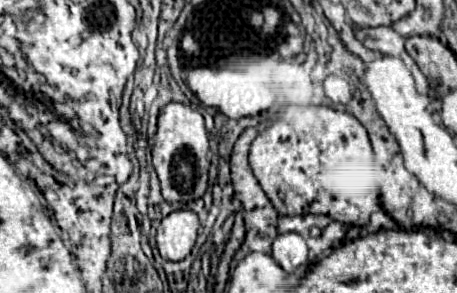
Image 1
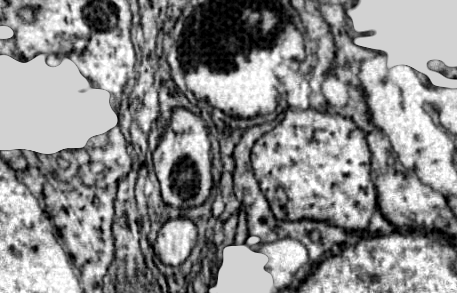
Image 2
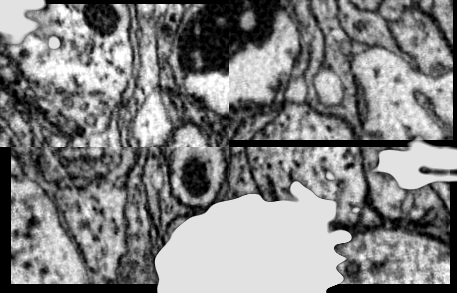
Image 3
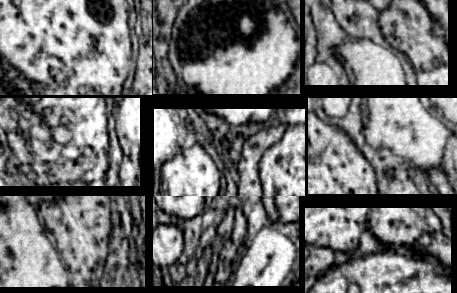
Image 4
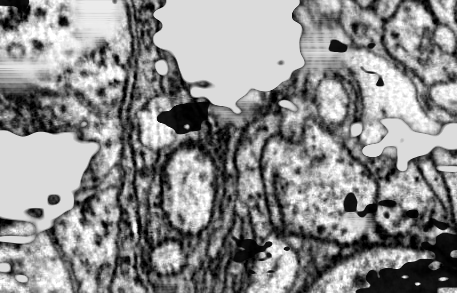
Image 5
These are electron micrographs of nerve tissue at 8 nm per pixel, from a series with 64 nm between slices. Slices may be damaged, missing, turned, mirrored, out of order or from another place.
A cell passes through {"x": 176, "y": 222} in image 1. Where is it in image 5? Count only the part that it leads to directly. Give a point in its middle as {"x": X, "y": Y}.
{"x": 167, "y": 259}

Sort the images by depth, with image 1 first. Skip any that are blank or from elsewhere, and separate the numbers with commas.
1, 2, 3, 4, 5

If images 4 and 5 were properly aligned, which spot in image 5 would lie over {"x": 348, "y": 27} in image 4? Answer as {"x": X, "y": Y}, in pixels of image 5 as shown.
{"x": 358, "y": 40}

